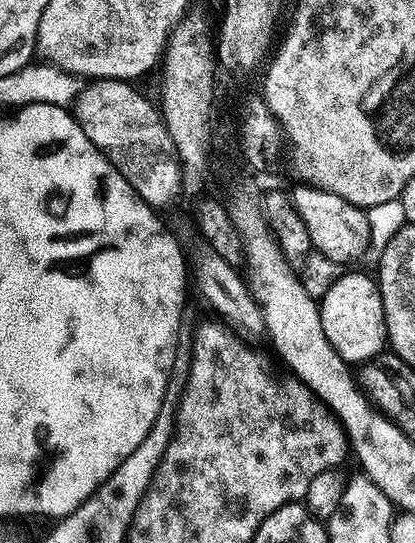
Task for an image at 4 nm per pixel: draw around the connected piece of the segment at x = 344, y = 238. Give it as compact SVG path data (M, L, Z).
M304 183L292 190L293 206L295 211L307 223L307 235L311 239L313 249L318 253L327 255L335 263L342 267L349 267L352 261L357 261L368 249L371 249L370 234L368 229L368 215L366 210L357 205L347 203L339 195L331 195L331 191L315 189L312 185Z

